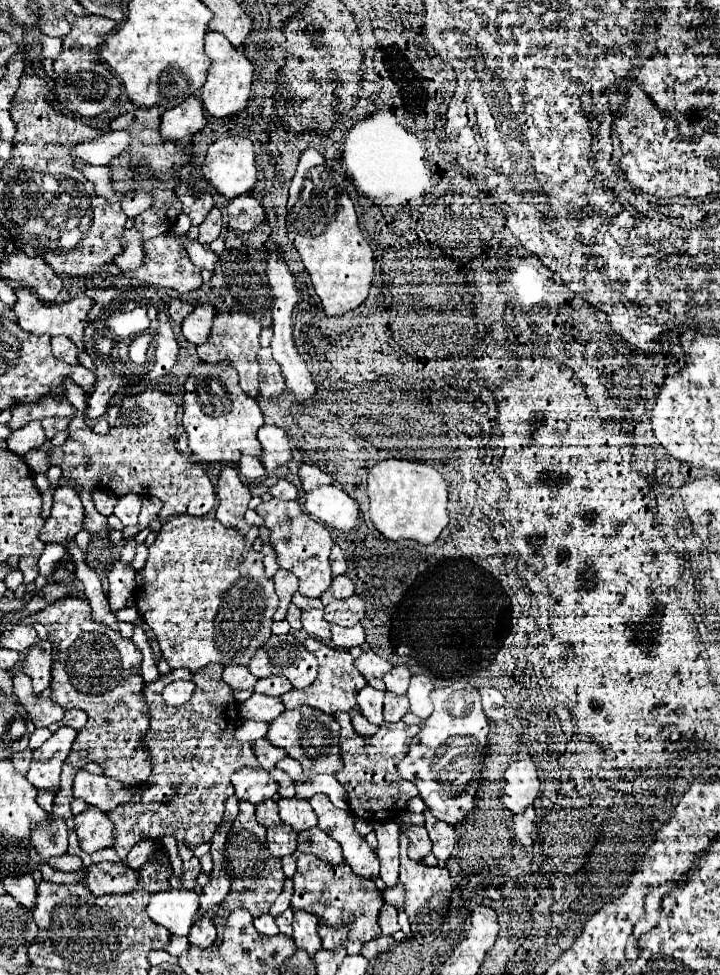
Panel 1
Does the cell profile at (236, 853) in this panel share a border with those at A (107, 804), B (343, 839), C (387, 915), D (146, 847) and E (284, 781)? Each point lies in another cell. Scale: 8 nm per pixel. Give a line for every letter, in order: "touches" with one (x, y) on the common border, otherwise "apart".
A: apart
B: apart
C: apart
D: apart
E: apart

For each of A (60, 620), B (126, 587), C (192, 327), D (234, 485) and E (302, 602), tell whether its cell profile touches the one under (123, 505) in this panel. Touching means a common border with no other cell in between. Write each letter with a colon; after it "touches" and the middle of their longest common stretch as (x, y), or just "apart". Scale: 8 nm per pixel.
A: apart
B: apart
C: apart
D: apart
E: apart

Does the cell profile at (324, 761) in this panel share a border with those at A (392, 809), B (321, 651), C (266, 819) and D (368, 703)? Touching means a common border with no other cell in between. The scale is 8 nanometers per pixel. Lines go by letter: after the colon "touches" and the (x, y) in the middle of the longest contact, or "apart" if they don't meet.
A: touches (339, 743)
B: touches (311, 706)
C: apart
D: apart

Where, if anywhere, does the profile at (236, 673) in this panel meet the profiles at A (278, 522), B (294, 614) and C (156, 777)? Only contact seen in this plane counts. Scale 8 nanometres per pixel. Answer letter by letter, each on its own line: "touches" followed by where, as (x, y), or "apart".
A: apart
B: apart
C: touches (223, 680)

